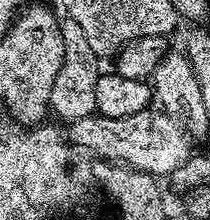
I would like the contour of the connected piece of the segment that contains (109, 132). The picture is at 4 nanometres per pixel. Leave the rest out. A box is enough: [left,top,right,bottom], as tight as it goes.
[68,110,192,178]

